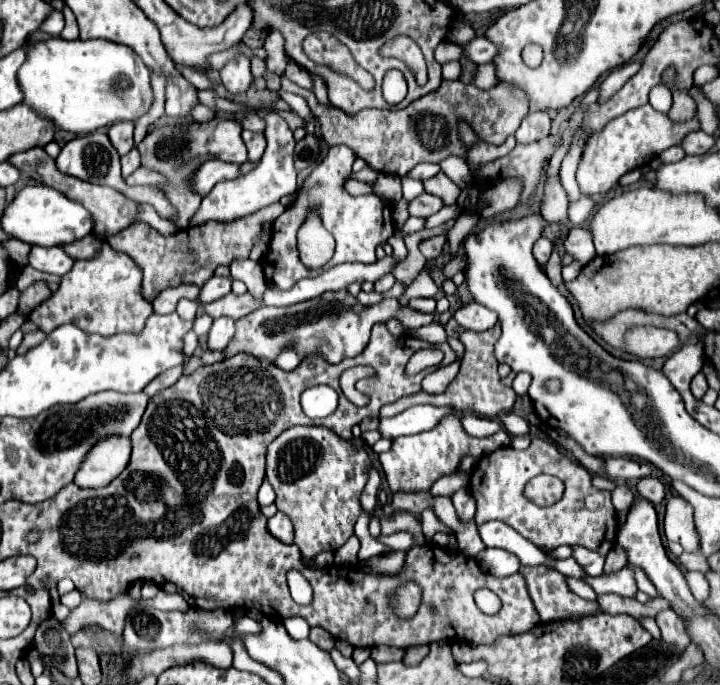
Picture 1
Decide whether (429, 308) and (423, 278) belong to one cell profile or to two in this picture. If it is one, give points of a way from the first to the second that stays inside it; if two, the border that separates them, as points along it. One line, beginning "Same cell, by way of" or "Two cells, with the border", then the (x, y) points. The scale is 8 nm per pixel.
Two cells, with the border (408, 305), (409, 300), (412, 299), (433, 297)

